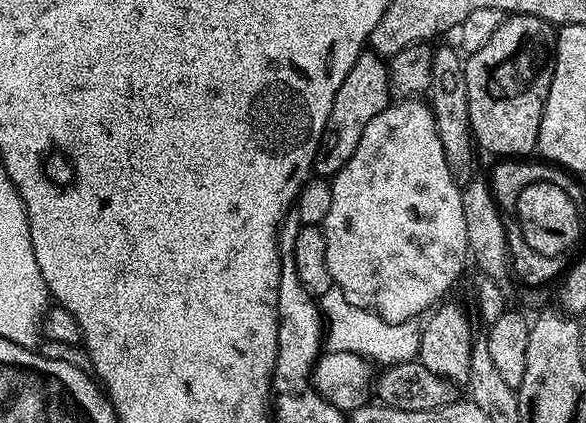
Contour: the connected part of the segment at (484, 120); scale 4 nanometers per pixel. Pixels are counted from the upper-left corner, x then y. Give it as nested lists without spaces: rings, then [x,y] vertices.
[[[501,22],[498,32],[494,32],[494,36],[490,36],[490,40],[486,44],[482,44],[482,48],[478,48],[478,52],[467,55],[464,75],[466,76],[466,92],[470,104],[470,120],[468,122],[472,125],[474,142],[479,149],[481,146],[482,149],[489,150],[492,154],[500,154],[496,156],[501,159],[516,160],[521,156],[531,155],[528,153],[537,149],[536,141],[542,124],[542,112],[546,104],[546,96],[550,92],[550,84],[554,80],[554,72],[546,70],[540,78],[488,78],[486,72],[492,66],[492,62],[502,60],[502,28],[504,32],[508,32],[508,34],[504,34],[504,44],[508,48],[506,52],[510,54],[516,48],[516,44],[520,42],[520,34],[518,34],[518,38],[512,38],[514,26],[512,24],[508,26],[505,22]]]

